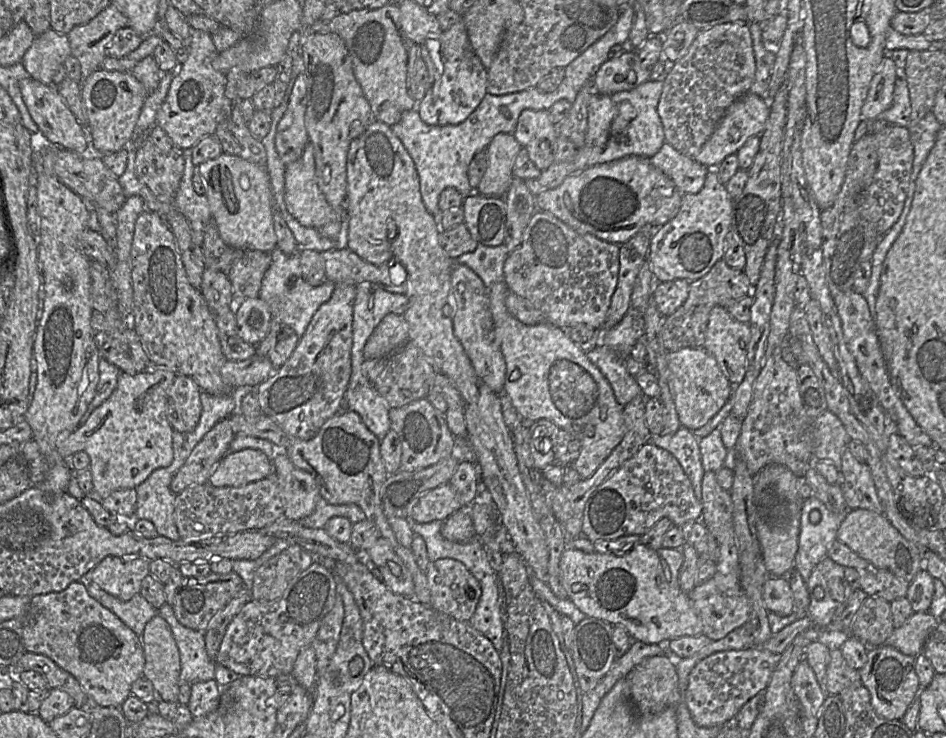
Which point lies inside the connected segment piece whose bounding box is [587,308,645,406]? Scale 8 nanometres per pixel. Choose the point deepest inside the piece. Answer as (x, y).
(614, 345)

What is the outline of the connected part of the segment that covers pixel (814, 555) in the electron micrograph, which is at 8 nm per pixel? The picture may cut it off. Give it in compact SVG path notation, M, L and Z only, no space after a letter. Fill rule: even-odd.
M814 495L803 500L794 568L805 582L816 565L827 557L828 549L837 539L838 529L850 511L852 510L847 508L839 513L832 512ZM813 510L818 510L821 514L821 519L816 524L812 524L808 517Z

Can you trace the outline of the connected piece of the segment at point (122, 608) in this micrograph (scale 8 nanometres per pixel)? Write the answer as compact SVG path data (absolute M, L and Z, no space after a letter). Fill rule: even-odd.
M93 582L86 589L92 598L114 613L139 638L142 638L146 624L158 614L158 610L140 593L129 601L122 601L108 594Z

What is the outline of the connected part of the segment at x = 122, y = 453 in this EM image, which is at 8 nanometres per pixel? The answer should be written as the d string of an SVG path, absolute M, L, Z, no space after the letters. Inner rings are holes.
M157 368L135 375L120 372L111 396L91 413L83 426L77 427L59 444L58 452L64 460L69 461L78 452L89 456L93 496L102 499L115 490L136 489L155 470L170 466L174 458L173 429L167 419L167 393L175 377L174 372Z

